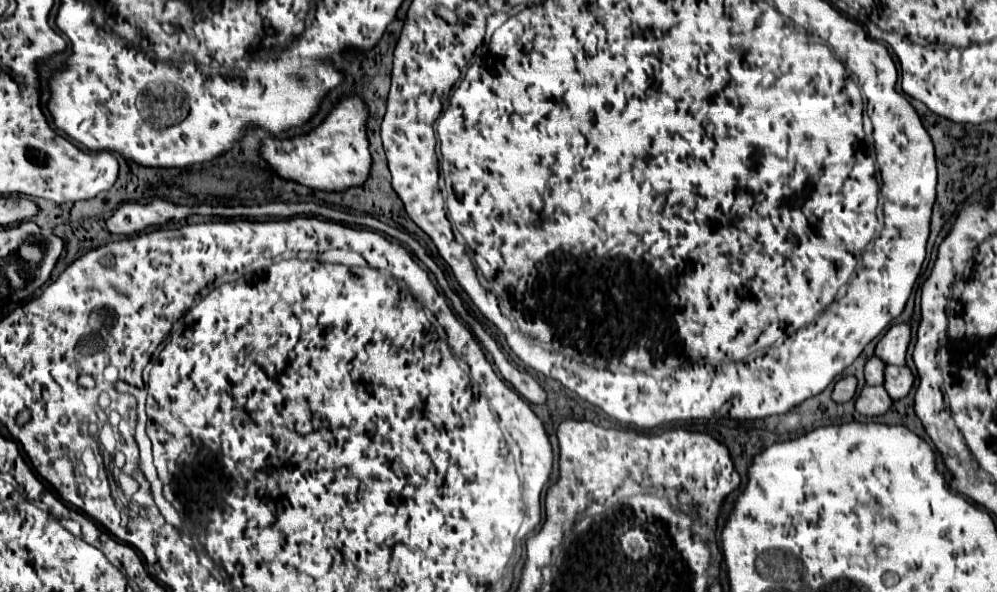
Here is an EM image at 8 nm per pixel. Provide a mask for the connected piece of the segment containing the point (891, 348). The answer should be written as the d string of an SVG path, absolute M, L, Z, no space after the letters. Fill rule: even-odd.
M894 324L876 344L874 354L884 362L884 364L894 364L894 366L904 366L906 362L906 350L910 344L910 326L908 324Z

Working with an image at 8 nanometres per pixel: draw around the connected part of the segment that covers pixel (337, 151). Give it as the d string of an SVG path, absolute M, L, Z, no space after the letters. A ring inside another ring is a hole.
M340 96L328 116L308 134L294 138L268 138L262 142L260 156L270 164L278 178L296 182L320 192L346 192L364 186L370 178L372 156L368 150L368 106L358 96Z

